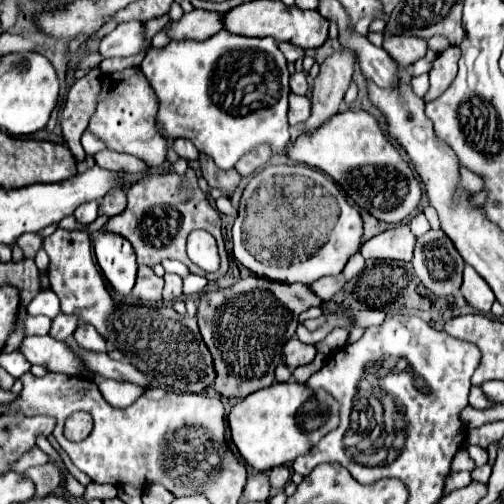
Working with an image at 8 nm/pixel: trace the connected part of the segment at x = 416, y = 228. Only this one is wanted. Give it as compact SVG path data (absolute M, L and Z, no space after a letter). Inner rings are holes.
M418 213L416 217L412 217L410 227L412 227L412 232L415 236L423 235L424 231L428 231L430 229L429 222L423 213Z

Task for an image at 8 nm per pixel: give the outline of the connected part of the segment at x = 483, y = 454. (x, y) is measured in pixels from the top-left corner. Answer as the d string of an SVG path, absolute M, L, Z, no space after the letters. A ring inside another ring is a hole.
M469 445L467 451L478 467L485 465L489 460L487 450L477 445Z

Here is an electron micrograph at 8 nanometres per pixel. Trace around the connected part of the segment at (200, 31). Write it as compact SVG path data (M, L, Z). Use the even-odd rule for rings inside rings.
M194 9L190 13L184 13L182 19L170 21L166 27L166 33L172 41L184 41L184 39L196 39L204 41L218 33L222 27L222 13L212 13L204 9Z

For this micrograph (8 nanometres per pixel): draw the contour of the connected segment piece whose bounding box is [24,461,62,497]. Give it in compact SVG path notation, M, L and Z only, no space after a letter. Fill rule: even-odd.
M52 461L42 467L32 467L24 475L36 483L36 497L46 497L54 493L58 485L62 485L62 473Z

